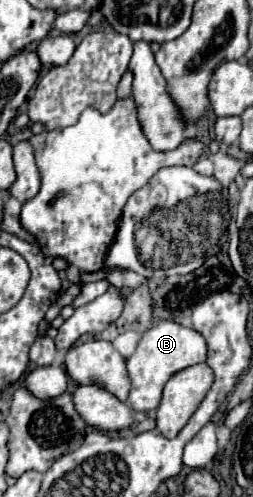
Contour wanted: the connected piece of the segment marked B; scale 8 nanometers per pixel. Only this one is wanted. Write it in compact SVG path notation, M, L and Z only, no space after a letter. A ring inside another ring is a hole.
M160 321L156 323L154 327L150 327L134 355L126 361L126 369L130 373L130 379L132 379L132 389L130 389L130 397L128 397L128 405L134 409L134 411L150 411L150 409L156 409L158 403L160 403L160 397L162 397L162 387L164 383L180 369L186 369L190 365L196 365L196 363L204 363L206 361L206 339L190 329L190 327L184 327L176 321Z

